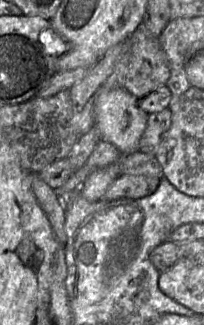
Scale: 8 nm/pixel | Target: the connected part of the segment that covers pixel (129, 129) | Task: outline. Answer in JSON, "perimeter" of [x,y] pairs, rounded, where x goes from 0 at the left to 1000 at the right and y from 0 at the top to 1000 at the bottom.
{"perimeter":[[[598,265],[495,280],[461,314],[461,360],[490,406],[490,431],[544,440],[603,477],[681,462],[686,428],[716,397],[725,357],[686,335],[676,302]]]}

